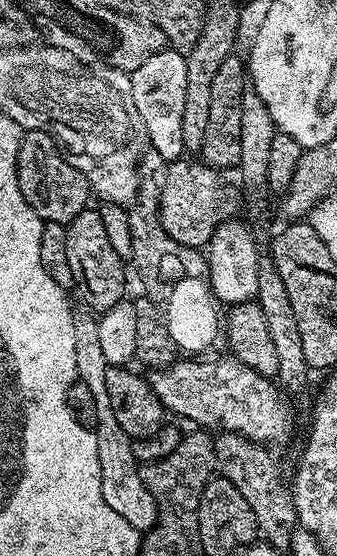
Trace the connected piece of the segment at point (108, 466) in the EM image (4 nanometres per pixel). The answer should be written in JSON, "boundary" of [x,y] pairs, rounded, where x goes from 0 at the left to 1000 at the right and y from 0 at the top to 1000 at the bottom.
{"boundary":[[[223,574],[226,594],[226,665],[231,682],[273,701],[273,716],[285,721],[285,817],[297,824],[297,888],[309,888],[309,903],[356,924],[356,932],[380,937],[415,960],[430,960],[457,948],[469,935],[469,912],[421,865],[421,845],[409,826],[392,817],[392,786],[344,759],[344,745],[332,745],[332,723],[320,718],[315,692],[315,664],[320,660],[309,637],[297,631],[297,594],[288,574]]]}

